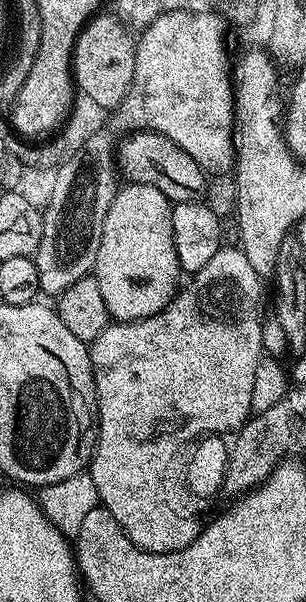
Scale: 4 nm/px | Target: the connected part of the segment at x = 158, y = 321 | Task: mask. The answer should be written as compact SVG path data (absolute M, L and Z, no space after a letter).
M224 245L217 253L213 253L213 258L205 264L205 269L196 271L190 276L191 284L188 287L186 284L164 311L153 317L138 319L136 323L112 322L89 344L97 400L97 442L95 453L91 456L89 473L93 477L93 485L97 485L101 506L109 513L113 513L123 532L142 551L173 553L188 547L199 535L195 531L195 523L183 523L183 519L171 519L171 515L163 515L163 511L159 511L159 503L155 503L155 475L159 475L159 467L163 467L163 463L171 459L171 451L175 451L175 443L179 443L179 439L187 439L187 435L195 435L195 431L203 433L203 427L232 427L236 432L252 414L253 377L257 377L257 361L265 355L263 323L259 320L259 275L255 272L255 265L252 259L245 257L245 253L238 246Z

